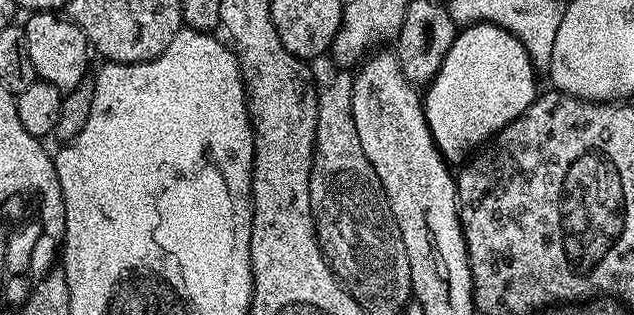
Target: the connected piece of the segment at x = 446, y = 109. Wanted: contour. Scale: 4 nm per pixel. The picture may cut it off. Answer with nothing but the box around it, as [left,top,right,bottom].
[423,23,537,162]

